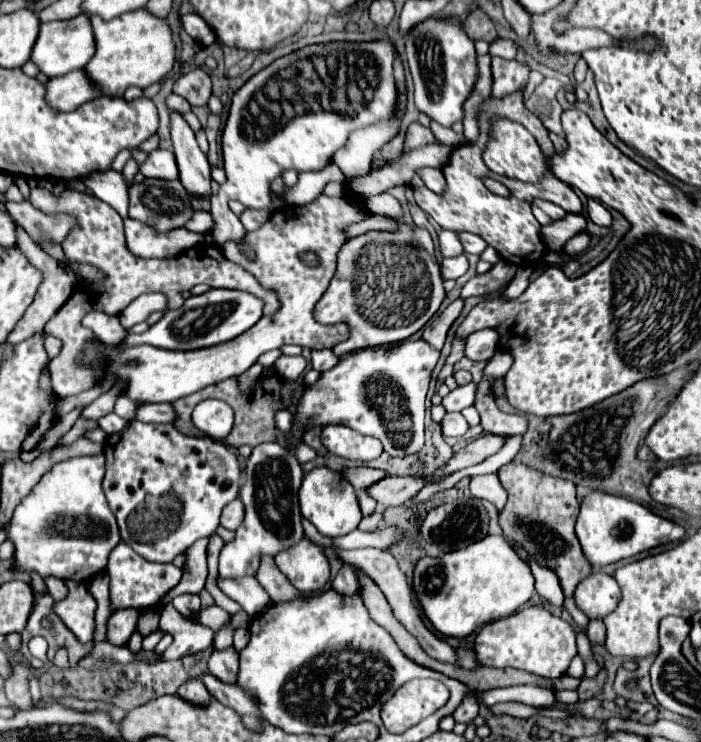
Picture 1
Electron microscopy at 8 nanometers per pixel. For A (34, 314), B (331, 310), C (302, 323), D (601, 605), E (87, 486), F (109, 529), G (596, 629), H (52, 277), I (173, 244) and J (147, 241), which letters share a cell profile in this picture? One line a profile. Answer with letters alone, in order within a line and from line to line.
A H
B
C
D
E F
G
I J

